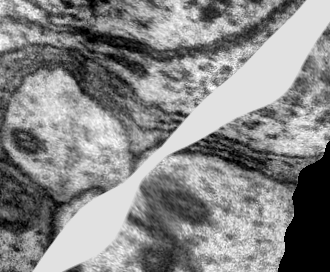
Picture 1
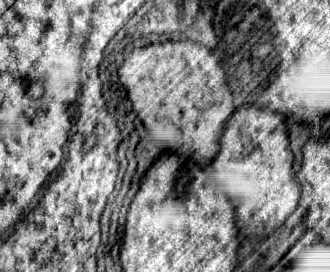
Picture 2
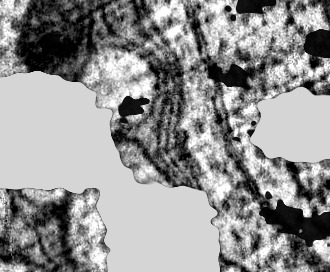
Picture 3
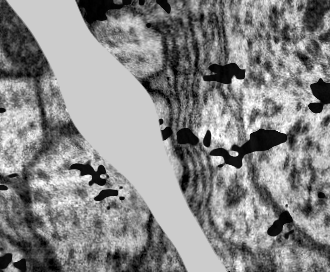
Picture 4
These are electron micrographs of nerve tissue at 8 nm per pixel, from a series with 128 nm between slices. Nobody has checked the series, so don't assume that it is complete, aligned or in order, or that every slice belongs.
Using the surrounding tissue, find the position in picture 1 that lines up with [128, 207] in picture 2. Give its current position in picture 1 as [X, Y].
[201, 158]

